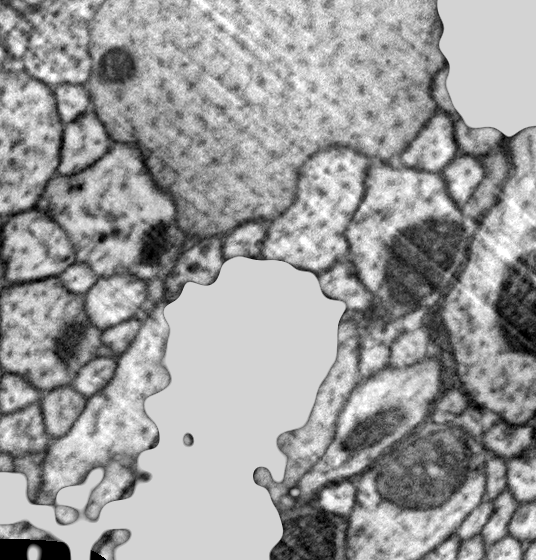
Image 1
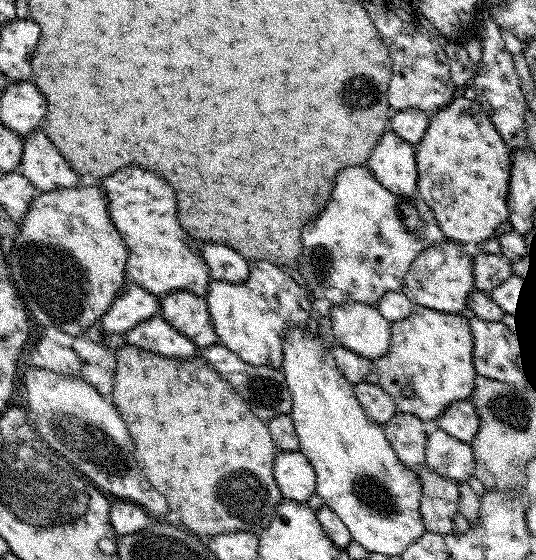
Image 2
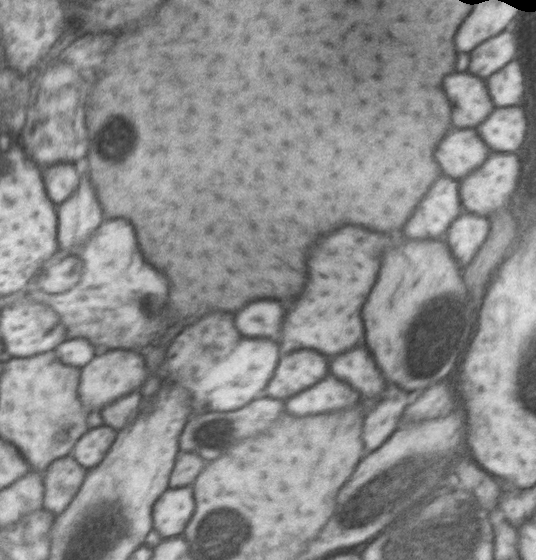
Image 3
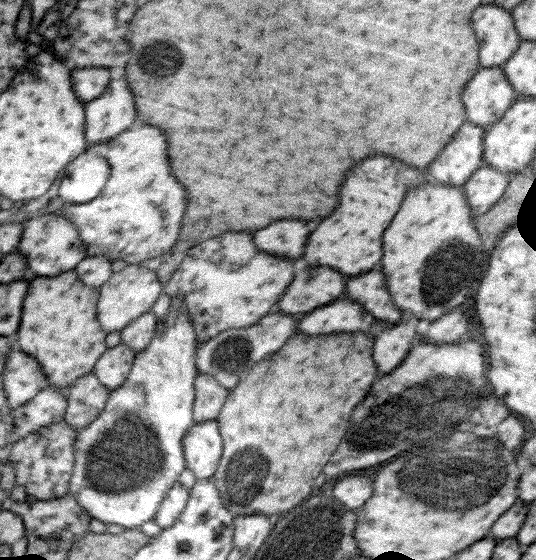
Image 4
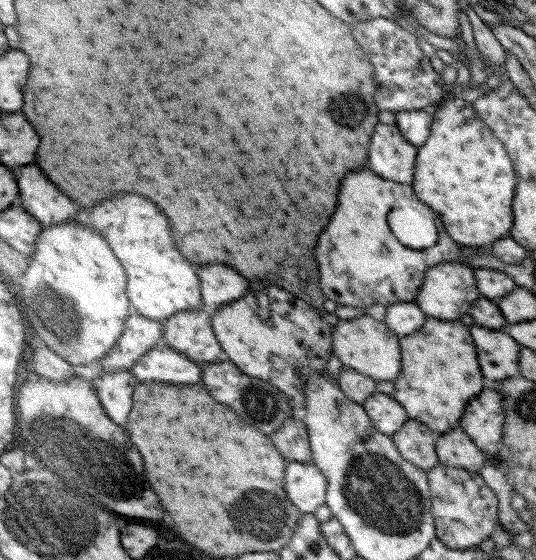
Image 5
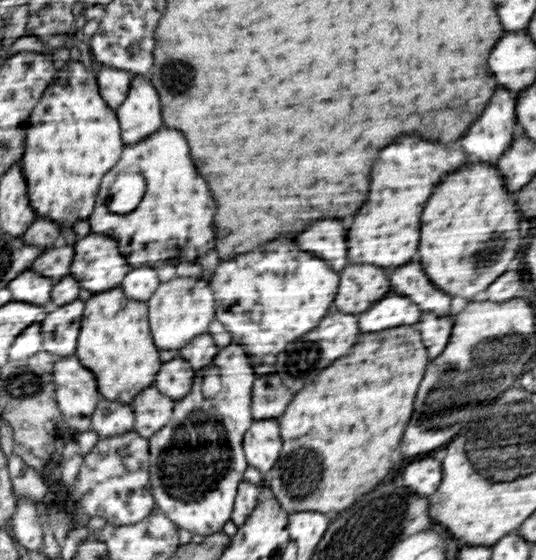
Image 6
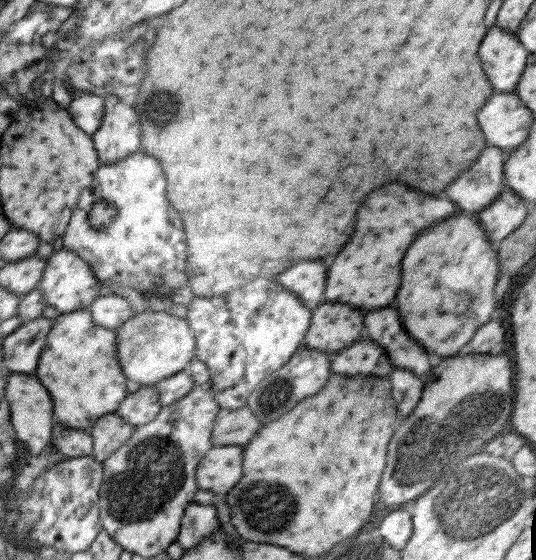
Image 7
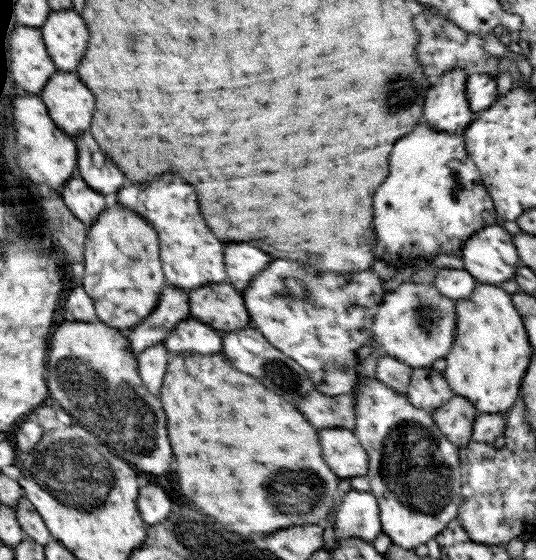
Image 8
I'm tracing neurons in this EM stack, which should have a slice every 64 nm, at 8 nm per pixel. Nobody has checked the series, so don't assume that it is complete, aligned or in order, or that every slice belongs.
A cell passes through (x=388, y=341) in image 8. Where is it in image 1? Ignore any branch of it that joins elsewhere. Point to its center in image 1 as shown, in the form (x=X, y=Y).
(x=112, y=299)

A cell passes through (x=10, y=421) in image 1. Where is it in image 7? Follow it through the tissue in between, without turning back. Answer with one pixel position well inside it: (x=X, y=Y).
(x=72, y=443)

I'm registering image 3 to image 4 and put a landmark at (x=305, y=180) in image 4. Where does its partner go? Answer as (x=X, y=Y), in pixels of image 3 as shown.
(x=272, y=256)

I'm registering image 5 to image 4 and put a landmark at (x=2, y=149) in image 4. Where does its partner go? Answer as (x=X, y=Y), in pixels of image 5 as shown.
(x=496, y=195)

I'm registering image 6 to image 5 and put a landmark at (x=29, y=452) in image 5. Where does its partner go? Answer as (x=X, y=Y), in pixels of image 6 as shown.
(x=523, y=369)

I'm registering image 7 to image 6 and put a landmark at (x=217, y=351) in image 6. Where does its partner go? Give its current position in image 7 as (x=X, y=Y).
(x=191, y=384)

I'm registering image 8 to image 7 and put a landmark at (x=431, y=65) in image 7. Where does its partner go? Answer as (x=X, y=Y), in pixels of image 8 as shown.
(x=136, y=60)

